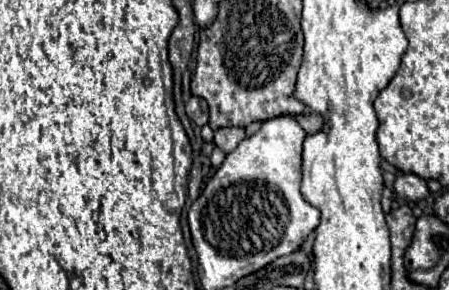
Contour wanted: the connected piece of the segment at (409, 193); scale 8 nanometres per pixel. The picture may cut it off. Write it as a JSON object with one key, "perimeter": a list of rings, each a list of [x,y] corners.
{"perimeter":[[[398,174],[394,180],[394,192],[412,202],[418,202],[424,196],[428,196],[426,182],[416,174]]]}

